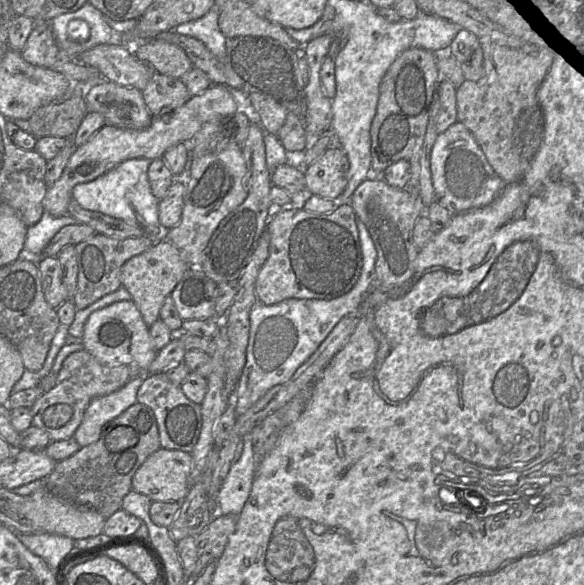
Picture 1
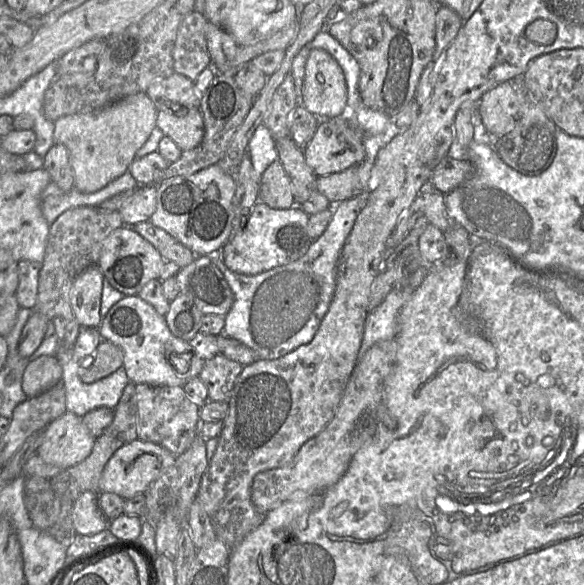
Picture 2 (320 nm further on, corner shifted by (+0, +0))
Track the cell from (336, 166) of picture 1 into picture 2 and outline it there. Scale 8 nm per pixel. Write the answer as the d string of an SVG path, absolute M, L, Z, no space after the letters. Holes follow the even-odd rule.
M349 113L344 117L320 119L314 136L303 147L305 161L317 177L342 172L364 160L363 134L357 127L354 116Z

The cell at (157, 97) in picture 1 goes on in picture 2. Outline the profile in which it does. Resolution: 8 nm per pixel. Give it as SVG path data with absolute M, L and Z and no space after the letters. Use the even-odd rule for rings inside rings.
M177 103L169 104L170 109L157 112L156 127L169 137L180 150L196 148L204 137L204 121L199 108L185 108Z

